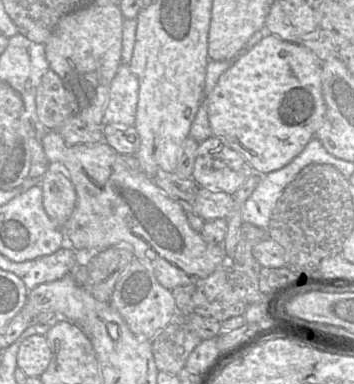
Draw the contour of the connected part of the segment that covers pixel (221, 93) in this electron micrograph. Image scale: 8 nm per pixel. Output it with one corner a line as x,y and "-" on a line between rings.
274,35
263,37
262,40
260,40
250,51
222,73
213,91
206,97
209,124
213,134
212,136
218,137
225,145
239,152
251,165
255,173
266,175
283,168
302,152
307,143
315,136
321,123
323,116
321,70
322,61
320,61
311,50
300,43
290,43

